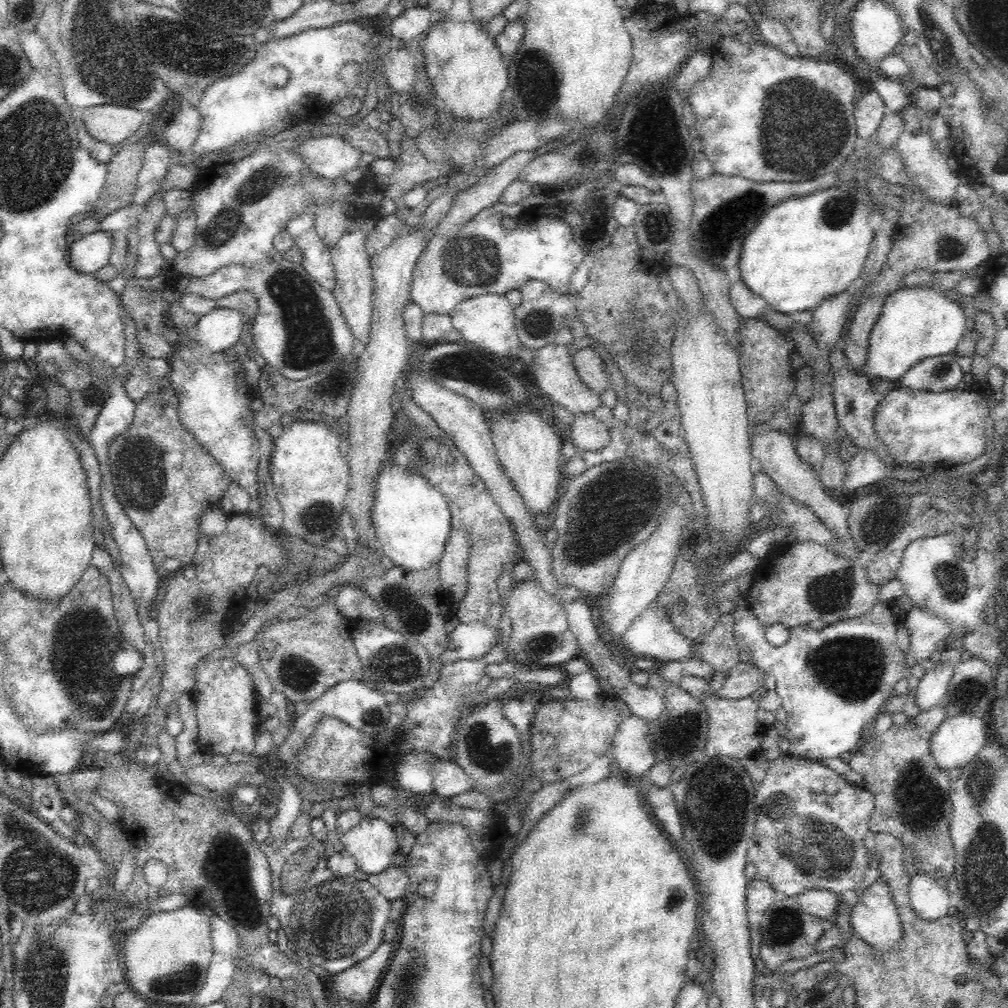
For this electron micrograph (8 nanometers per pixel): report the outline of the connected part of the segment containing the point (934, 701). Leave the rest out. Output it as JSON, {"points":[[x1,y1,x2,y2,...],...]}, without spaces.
{"points":[[938,663,934,668,927,670,918,686,910,693,910,698,921,711,938,706,946,697,953,674,952,664]]}

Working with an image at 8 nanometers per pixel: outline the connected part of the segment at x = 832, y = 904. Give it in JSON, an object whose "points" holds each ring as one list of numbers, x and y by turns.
{"points":[[815,888,802,891,796,900,802,912,822,920,834,919,837,909,843,906,835,892]]}

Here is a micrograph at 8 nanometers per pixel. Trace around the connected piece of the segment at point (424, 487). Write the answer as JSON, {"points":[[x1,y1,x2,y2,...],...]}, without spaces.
{"points":[[389,461,376,476,376,498,372,506,372,524,376,535,375,550,382,551,394,564,408,570,420,571,436,564,444,554,450,532,452,515,444,495,428,480,407,468]]}

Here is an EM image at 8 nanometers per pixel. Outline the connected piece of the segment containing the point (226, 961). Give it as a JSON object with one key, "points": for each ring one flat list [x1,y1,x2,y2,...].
{"points":[[214,953,212,955,205,982,194,994,193,1005,208,1006,221,1000,235,971,232,956]]}

